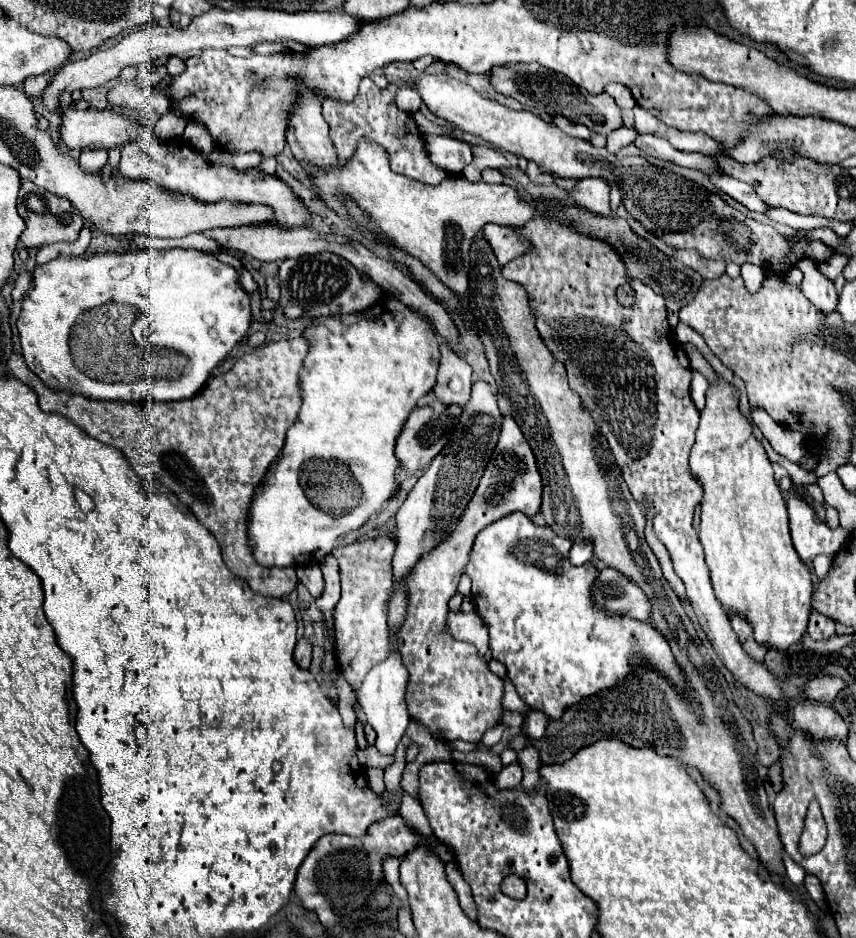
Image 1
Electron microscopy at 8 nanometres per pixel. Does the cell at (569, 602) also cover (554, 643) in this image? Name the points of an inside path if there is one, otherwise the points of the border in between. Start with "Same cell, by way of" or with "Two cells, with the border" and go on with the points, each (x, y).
Same cell, by way of (558, 623)

